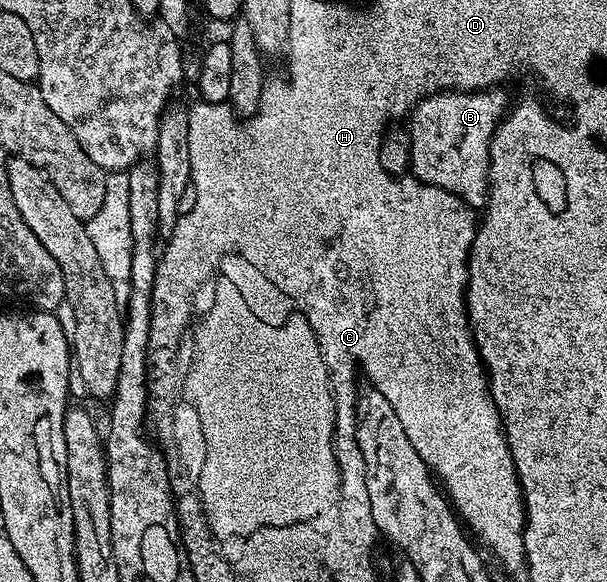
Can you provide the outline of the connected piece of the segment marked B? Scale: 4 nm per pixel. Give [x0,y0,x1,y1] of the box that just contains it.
[407,88,500,197]

